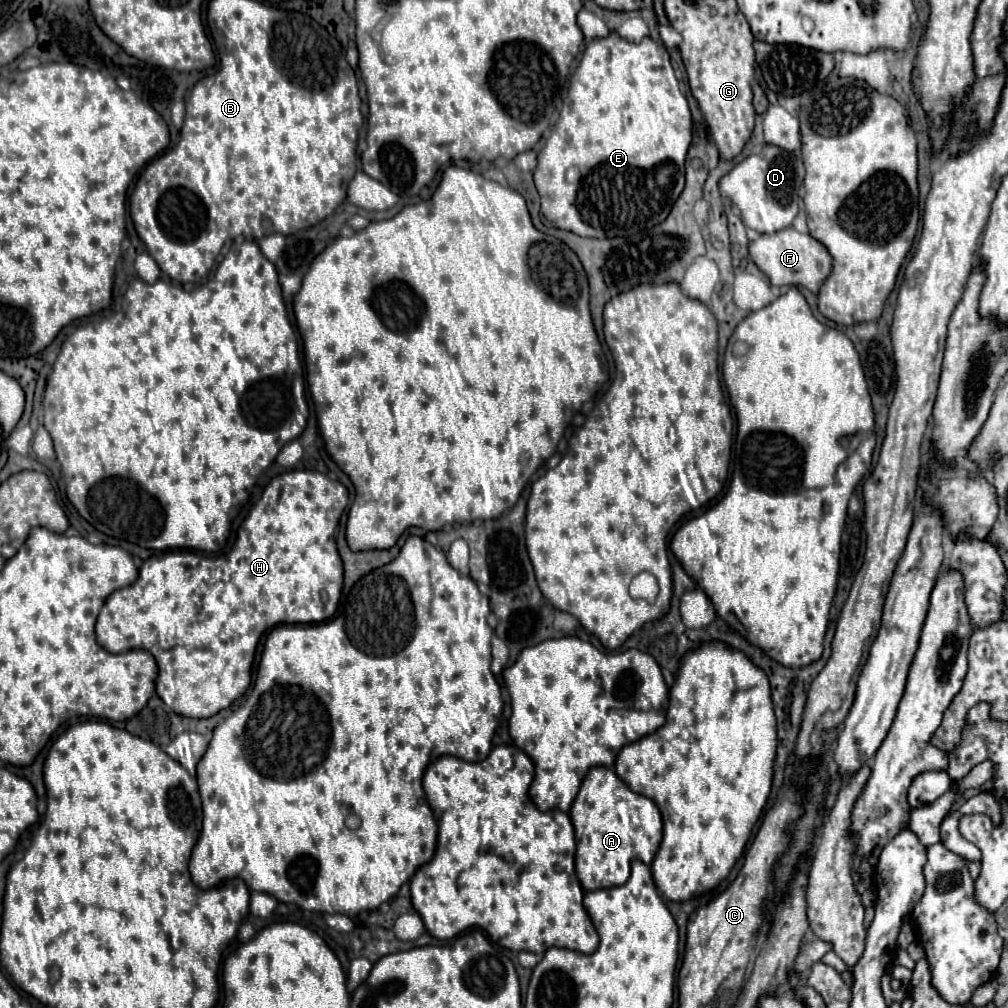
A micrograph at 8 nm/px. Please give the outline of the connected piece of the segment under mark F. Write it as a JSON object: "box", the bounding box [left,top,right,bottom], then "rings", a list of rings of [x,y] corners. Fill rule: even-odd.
{"box":[749,227,833,293],"rings":[[[793,227],[785,231],[777,231],[773,235],[761,235],[757,241],[749,243],[749,255],[755,265],[769,277],[769,281],[777,287],[781,285],[795,285],[805,287],[811,293],[819,293],[825,279],[831,275],[833,257],[829,255],[827,247],[813,239],[811,235],[799,233]]]}

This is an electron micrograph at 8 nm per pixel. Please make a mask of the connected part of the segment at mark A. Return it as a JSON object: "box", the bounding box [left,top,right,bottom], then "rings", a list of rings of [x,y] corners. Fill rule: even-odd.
{"box":[569,767,661,891],"rings":[[[593,767],[577,793],[577,799],[569,811],[569,817],[575,827],[575,841],[577,841],[577,855],[575,855],[575,871],[585,891],[609,889],[619,887],[629,879],[631,861],[639,859],[643,863],[651,863],[659,843],[661,843],[661,813],[651,799],[645,799],[639,793],[633,793],[609,767]]]}

